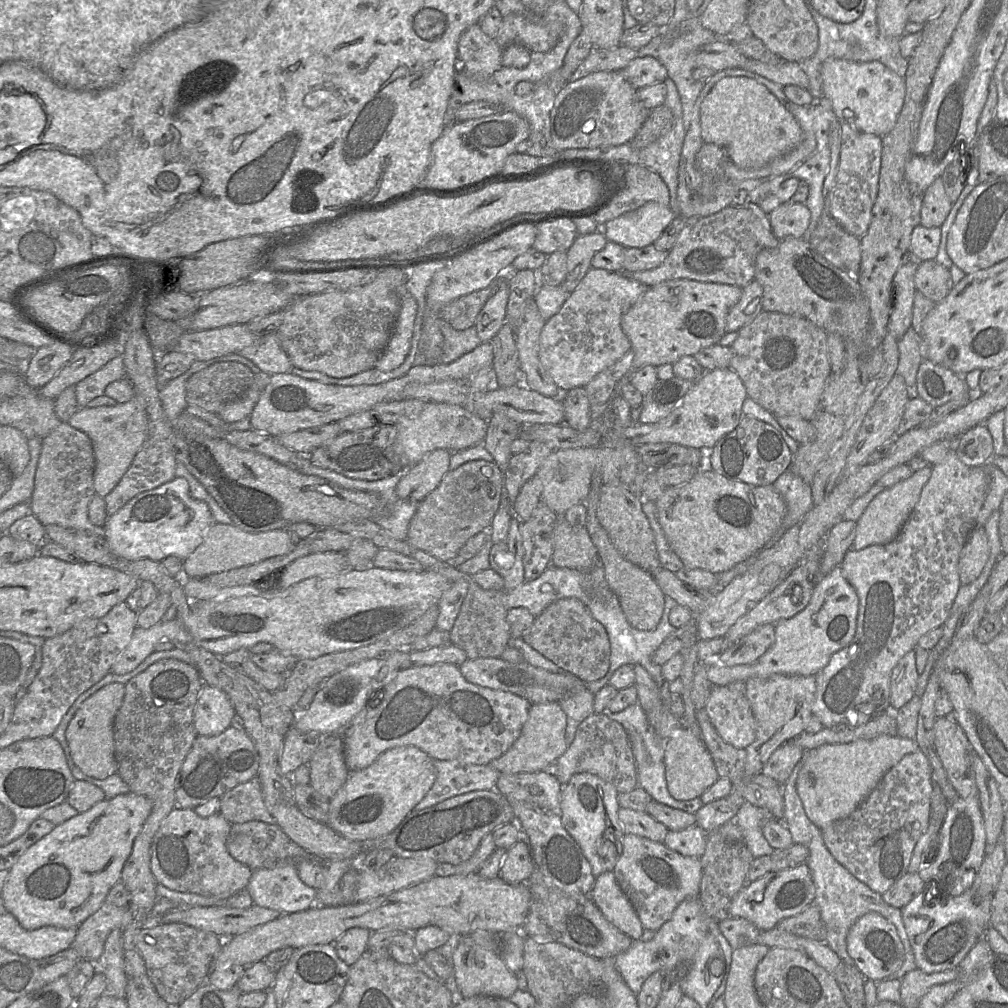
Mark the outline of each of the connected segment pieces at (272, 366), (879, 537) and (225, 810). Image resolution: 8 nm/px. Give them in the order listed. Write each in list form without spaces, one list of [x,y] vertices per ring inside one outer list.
[[[278,334],[260,335],[257,343],[245,347],[239,354],[252,361],[261,372],[273,375],[290,373],[293,366],[283,350]]]
[[[929,465],[918,470],[909,478],[892,487],[885,488],[869,503],[857,521],[856,535],[851,549],[859,551],[871,545],[887,544],[898,536],[902,526],[919,501],[922,489],[932,474],[932,466]]]
[[[258,777],[239,784],[220,797],[220,814],[230,823],[262,821],[275,824],[277,821],[269,812],[263,797]]]

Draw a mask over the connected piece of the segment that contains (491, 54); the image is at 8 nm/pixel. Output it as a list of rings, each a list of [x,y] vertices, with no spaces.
[[[473,24],[461,35],[458,43],[458,68],[471,79],[487,79],[499,70],[502,50],[495,39]]]

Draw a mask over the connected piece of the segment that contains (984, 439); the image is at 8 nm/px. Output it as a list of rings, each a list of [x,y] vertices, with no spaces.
[[[985,424],[976,425],[959,436],[955,449],[958,458],[968,466],[980,466],[993,458],[993,438]]]

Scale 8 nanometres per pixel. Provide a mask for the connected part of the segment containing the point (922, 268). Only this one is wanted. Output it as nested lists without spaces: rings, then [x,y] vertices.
[[[935,260],[919,262],[914,281],[916,290],[935,304],[943,300],[955,285],[950,269]]]

